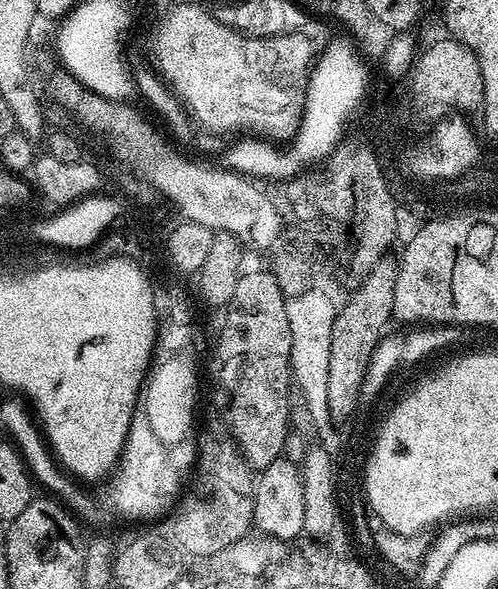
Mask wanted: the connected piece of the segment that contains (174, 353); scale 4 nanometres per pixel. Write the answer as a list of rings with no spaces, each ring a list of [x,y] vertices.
[[[159,319],[162,327],[162,351],[158,351],[158,367],[154,368],[154,379],[150,379],[150,399],[146,399],[146,411],[150,411],[150,423],[154,423],[154,431],[158,431],[158,439],[166,443],[166,447],[186,447],[186,443],[196,443],[194,429],[194,410],[198,407],[198,367],[194,364],[195,337],[186,335],[186,327],[182,323],[174,323],[174,319]]]

